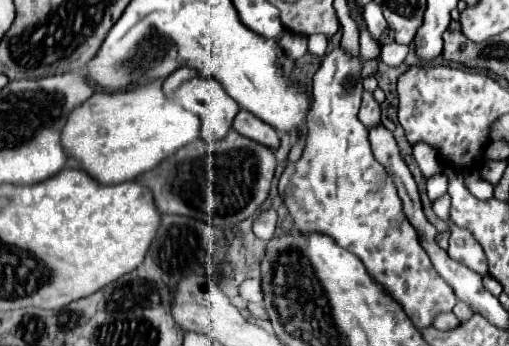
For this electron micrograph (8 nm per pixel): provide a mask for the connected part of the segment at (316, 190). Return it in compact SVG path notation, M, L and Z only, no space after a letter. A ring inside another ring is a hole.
M342 47L334 49L324 57L322 65L314 75L312 87L312 103L306 113L306 147L302 157L296 163L286 163L284 171L278 177L278 195L286 205L294 229L298 233L322 233L332 237L342 249L354 253L364 263L370 277L384 287L384 291L402 305L404 313L410 317L416 329L430 327L434 317L440 313L448 313L456 305L456 295L450 291L450 285L434 271L428 253L418 243L418 235L414 227L410 227L406 215L402 215L402 201L382 171L382 165L374 159L368 131L358 123L358 107L362 99L362 63L358 57L350 57L342 51Z

